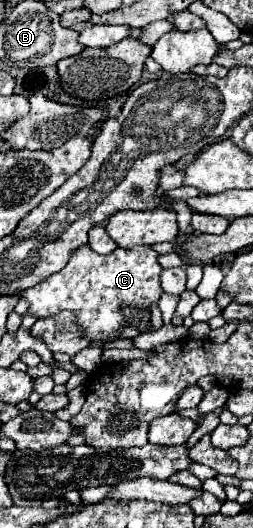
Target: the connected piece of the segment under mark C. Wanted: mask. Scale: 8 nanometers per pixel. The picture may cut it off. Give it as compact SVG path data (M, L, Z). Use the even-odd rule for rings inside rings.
M85 244L73 252L69 264L63 270L25 290L23 298L31 304L29 312L39 318L53 316L53 312L61 310L71 310L77 314L77 322L85 328L87 338L113 340L117 332L127 326L121 304L147 310L151 304L159 302L163 290L159 286L161 266L157 256L159 254L151 246L115 248L111 254L101 256L91 252L91 248Z

